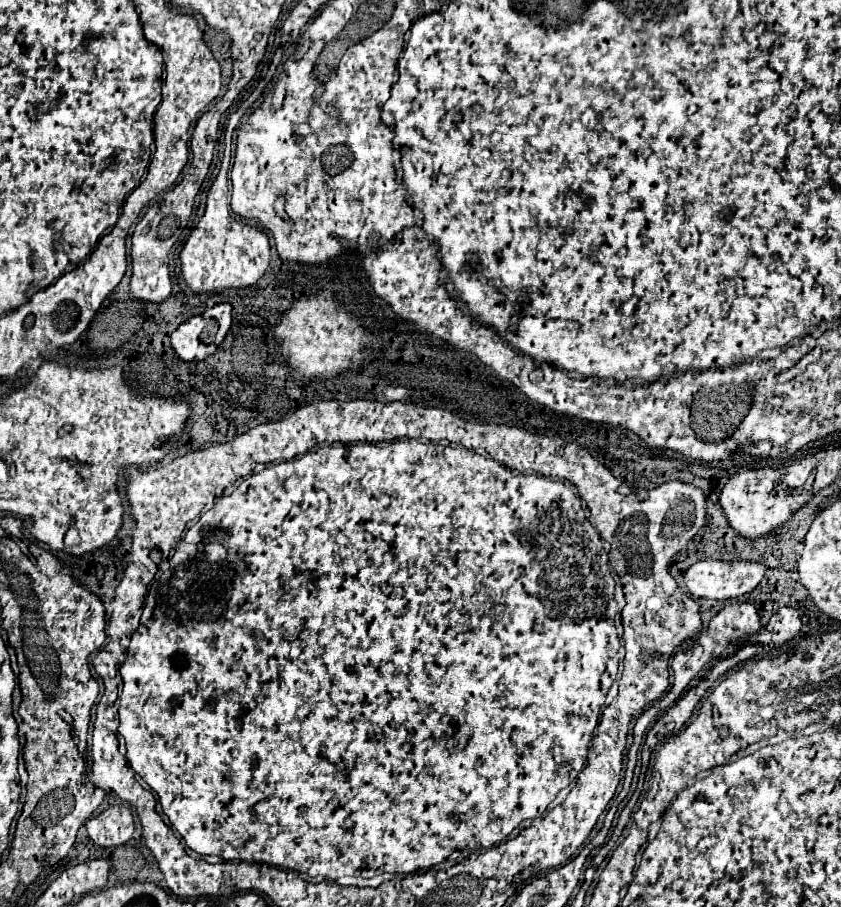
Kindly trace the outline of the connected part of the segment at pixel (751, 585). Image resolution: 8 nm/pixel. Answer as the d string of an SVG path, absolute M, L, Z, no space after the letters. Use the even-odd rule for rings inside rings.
M707 559L694 564L694 568L684 574L684 584L694 600L708 598L708 600L726 602L726 600L738 598L738 594L744 596L744 594L752 592L758 586L758 582L762 580L764 570L766 570L766 566L762 562L742 562L742 560L722 562L722 560Z

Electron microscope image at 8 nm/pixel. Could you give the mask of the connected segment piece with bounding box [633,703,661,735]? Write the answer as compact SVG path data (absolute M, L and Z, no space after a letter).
M658 703L643 712L636 720L636 723L634 725L634 735L644 735L648 726L652 721L654 721L655 718L659 716L659 713L661 713L661 708L659 707Z

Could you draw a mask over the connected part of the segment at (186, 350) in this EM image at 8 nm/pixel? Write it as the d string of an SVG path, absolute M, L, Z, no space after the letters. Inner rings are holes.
M216 304L200 316L192 316L172 332L172 348L184 362L202 362L218 350L232 324L232 306Z

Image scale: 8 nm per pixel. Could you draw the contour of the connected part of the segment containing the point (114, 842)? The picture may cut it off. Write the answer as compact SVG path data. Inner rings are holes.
M126 804L110 806L102 814L90 818L86 822L88 836L98 846L122 846L134 834L134 818L132 810Z

